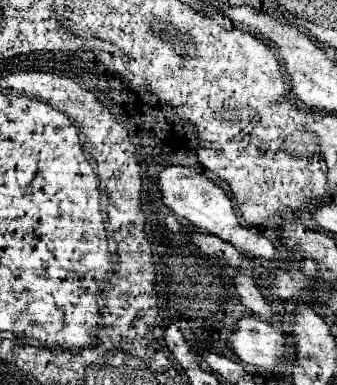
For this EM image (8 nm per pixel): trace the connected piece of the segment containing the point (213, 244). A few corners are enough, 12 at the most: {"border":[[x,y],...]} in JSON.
{"border":[[191,234],[203,254],[217,260],[223,242],[211,234]]}

